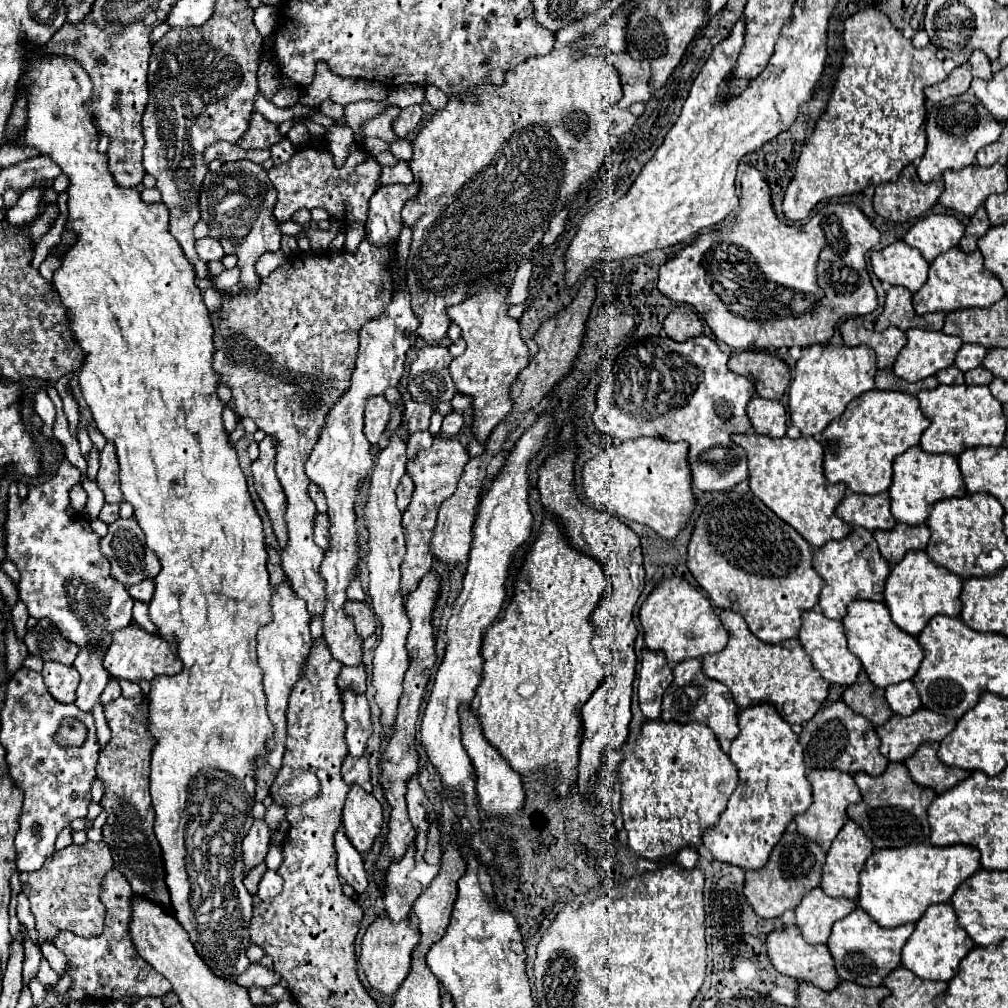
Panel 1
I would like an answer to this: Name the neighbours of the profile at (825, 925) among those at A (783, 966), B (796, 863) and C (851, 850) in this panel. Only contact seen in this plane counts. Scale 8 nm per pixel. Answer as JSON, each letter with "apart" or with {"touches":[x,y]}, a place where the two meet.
{"A":{"touches":[804,938]},"B":{"touches":[805,894]},"C":{"touches":[837,897]}}

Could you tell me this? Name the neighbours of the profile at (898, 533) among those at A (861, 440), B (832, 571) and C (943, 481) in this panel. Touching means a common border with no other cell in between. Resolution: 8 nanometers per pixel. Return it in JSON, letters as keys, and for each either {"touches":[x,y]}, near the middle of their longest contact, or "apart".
{"A":"apart","B":{"touches":[879,550]},"C":{"touches":[911,524]}}

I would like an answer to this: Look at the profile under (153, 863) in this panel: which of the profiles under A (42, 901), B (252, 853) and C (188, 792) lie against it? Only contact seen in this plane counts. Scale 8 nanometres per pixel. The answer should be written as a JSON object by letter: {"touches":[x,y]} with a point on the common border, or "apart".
{"A":{"touches":[110,852]},"B":"apart","C":{"touches":[154,809]}}

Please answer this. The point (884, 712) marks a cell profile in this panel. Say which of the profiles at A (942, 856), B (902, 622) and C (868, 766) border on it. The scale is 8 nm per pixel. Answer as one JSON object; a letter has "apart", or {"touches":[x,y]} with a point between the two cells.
{"A":"apart","B":"apart","C":{"touches":[858,713]}}

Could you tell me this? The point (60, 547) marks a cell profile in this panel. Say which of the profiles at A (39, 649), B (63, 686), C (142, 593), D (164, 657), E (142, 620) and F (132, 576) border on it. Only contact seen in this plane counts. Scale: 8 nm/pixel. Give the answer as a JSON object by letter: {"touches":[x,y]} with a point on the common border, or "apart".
{"A":{"touches":[62,637]},"B":{"touches":[78,682]},"C":{"touches":[129,594]},"D":{"touches":[108,647]},"E":{"touches":[131,610]},"F":{"touches":[109,566]}}

